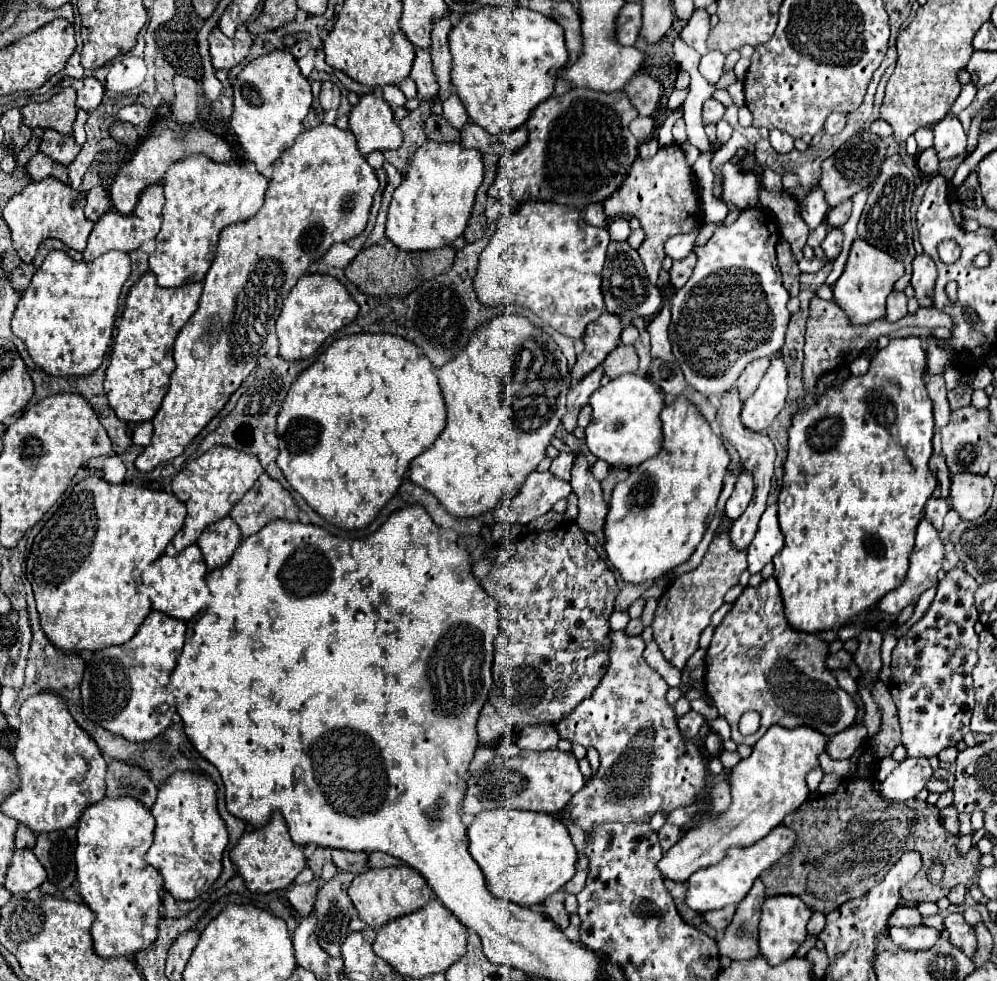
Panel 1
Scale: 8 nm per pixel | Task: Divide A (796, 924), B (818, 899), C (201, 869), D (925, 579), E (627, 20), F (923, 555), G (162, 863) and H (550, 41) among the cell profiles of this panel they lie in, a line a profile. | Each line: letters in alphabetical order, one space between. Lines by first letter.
A
B
C G
D F
E
H

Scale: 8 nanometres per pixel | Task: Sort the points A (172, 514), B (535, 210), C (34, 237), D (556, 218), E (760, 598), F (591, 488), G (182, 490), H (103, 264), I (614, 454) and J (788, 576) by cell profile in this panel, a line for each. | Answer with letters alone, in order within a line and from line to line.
A
B D
C
E
F
G
H
I
J

